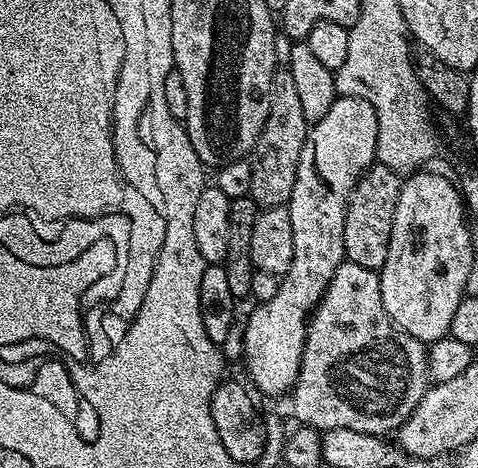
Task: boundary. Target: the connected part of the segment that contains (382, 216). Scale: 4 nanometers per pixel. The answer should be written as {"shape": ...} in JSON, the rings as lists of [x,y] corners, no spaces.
{"shape":[[[378,161],[372,162],[363,172],[347,202],[343,230],[346,262],[365,265],[365,269],[374,271],[385,265],[385,257],[389,257],[389,237],[393,233],[393,213],[397,209],[400,182],[398,173]]]}

